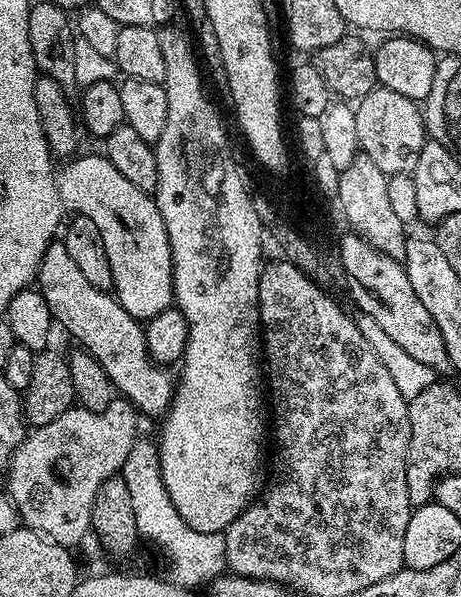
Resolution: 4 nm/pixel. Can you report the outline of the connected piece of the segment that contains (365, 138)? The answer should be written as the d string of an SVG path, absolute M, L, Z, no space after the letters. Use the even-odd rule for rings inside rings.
M376 87L368 91L368 95L357 98L354 105L356 115L356 137L358 148L380 171L385 173L413 174L416 163L420 159L420 151L425 147L428 134L426 118L419 102L399 95L396 91L388 91Z

